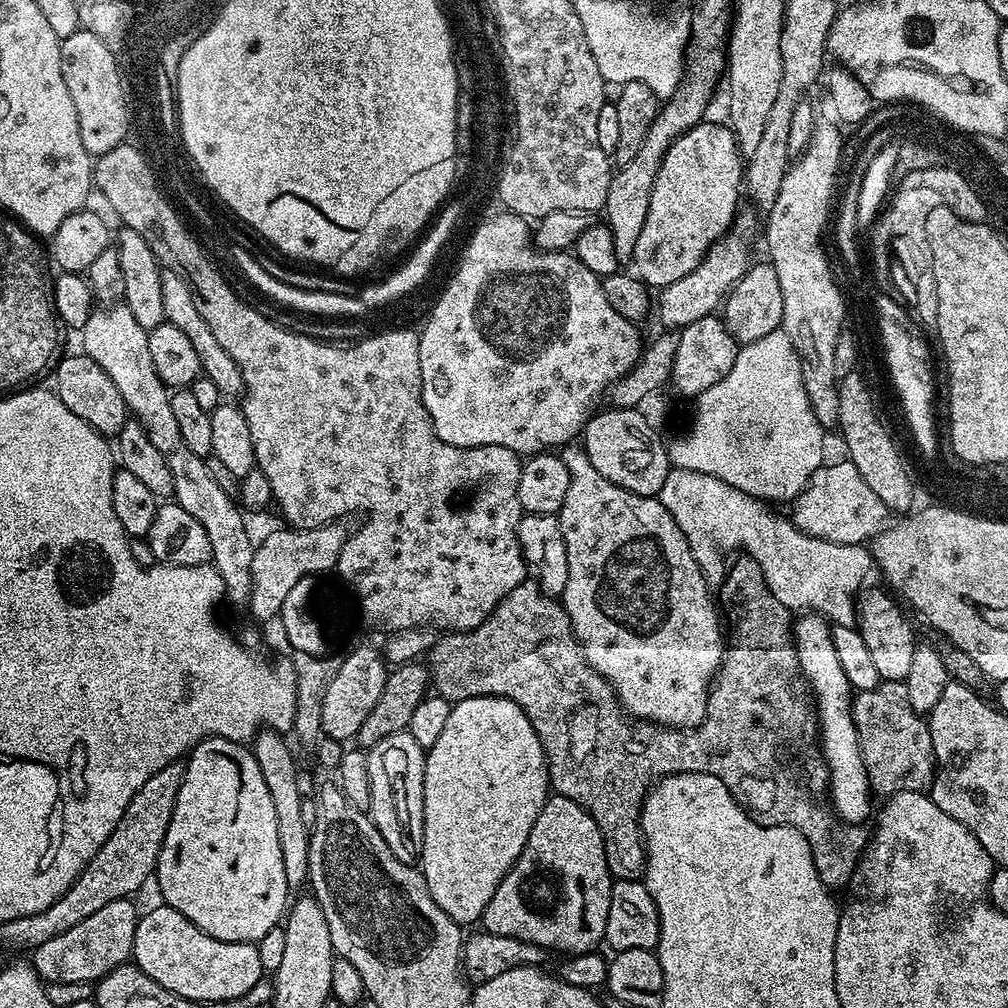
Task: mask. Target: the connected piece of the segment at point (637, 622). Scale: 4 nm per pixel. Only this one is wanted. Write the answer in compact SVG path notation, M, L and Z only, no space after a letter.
M568 446L563 449L562 459L570 476L570 484L566 486L566 498L562 502L558 513L562 538L566 538L566 562L570 566L570 578L566 578L566 590L562 597L562 603L568 621L572 624L572 633L576 635L577 642L584 652L586 662L616 691L624 711L633 720L643 720L649 724L659 724L665 728L687 730L696 728L704 721L704 715L708 709L708 694L717 672L720 671L720 662L726 651L726 636L720 633L720 620L717 605L714 603L713 589L708 587L706 578L694 562L694 554L670 510L662 506L659 498L654 496L639 496L630 490L622 490L622 486L614 486L594 466L590 466L590 458L585 454L583 447Z

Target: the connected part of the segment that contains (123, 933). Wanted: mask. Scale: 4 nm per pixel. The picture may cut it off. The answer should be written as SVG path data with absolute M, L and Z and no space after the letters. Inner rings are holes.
M131 899L115 900L95 914L90 914L78 926L66 930L66 934L58 934L58 938L50 938L50 942L42 942L31 953L30 963L40 979L48 984L58 982L95 982L110 970L119 968L132 960L134 946L134 930L138 919L138 911Z

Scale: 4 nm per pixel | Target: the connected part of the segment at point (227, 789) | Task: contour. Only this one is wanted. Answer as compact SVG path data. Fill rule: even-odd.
M209 736L201 740L187 753L184 764L184 777L178 790L178 798L174 802L174 814L170 826L166 830L166 838L162 842L162 850L158 854L154 885L167 907L178 910L198 930L218 938L222 942L235 944L255 944L266 934L266 930L277 927L285 919L286 909L290 904L290 889L286 882L286 873L282 866L282 846L278 842L278 818L274 818L274 801L270 798L270 790L266 786L266 778L262 778L262 770L258 770L258 762L254 758L251 747L238 741L228 741L221 736Z

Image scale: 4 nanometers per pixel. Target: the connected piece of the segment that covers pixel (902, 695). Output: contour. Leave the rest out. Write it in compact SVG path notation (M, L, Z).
M886 680L874 690L856 692L852 702L852 717L858 734L860 753L868 771L868 781L877 797L887 798L900 792L927 793L931 789L932 779L936 777L934 742L930 742L927 719L916 712L914 706L910 706L910 694L901 681Z

